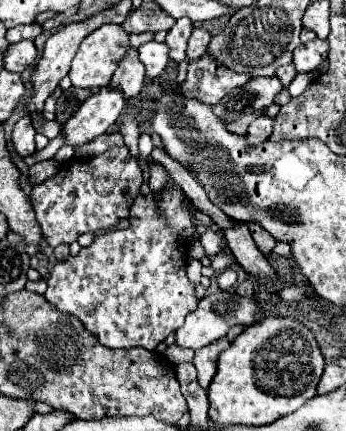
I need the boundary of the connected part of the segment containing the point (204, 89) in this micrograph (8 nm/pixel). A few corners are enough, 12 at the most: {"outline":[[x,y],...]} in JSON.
{"outline":[[213,57],[189,63],[185,97],[219,103],[251,77],[215,65]]}

